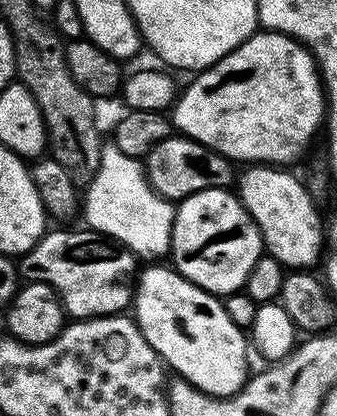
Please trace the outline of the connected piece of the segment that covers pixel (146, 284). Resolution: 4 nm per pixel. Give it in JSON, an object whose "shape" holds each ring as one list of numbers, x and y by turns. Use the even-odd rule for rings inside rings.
{"shape":[[150,264,146,271,139,273,136,278,136,289,132,299,132,314,138,326,142,329,144,340,152,344,158,357,173,373,180,378,187,378,197,390,211,394,213,398,232,398,248,381,246,374,246,346,248,338,243,327,238,326,228,316,223,299,209,294,196,284,178,273,169,265]]}

